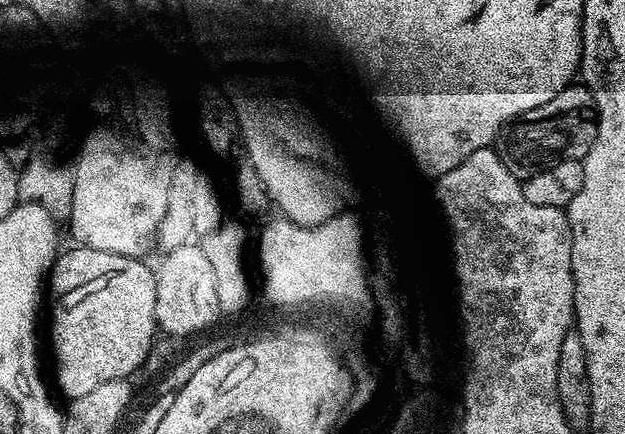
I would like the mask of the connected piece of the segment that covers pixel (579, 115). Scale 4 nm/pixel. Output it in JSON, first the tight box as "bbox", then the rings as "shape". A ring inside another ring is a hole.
{"bbox":[504,83,598,167],"shape":[[[571,83],[556,95],[556,99],[548,99],[544,107],[532,107],[532,111],[522,112],[514,118],[504,129],[504,141],[506,137],[506,149],[518,161],[523,161],[530,167],[549,167],[558,161],[582,161],[596,143],[598,134],[598,105],[594,101],[594,95],[582,83]]]}

